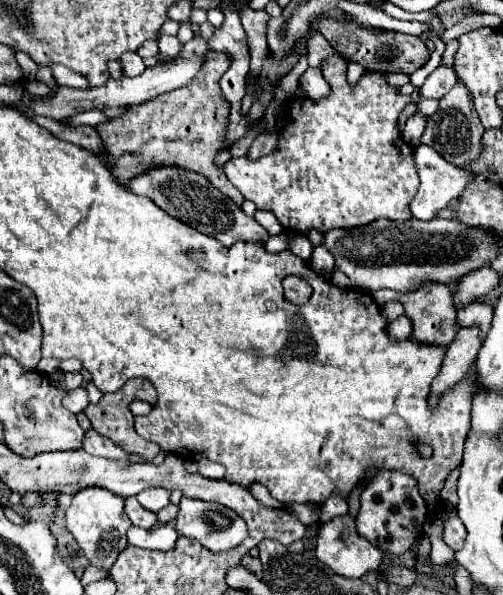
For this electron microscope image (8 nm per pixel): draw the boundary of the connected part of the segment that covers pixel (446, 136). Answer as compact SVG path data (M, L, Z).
M457 83L441 101L439 101L439 109L437 113L433 113L429 117L429 125L421 137L423 145L433 147L443 159L447 159L449 163L463 167L469 161L475 161L481 153L481 137L485 133L485 127L481 125L481 119L477 119L477 113L473 111L473 99L469 95L469 91Z

